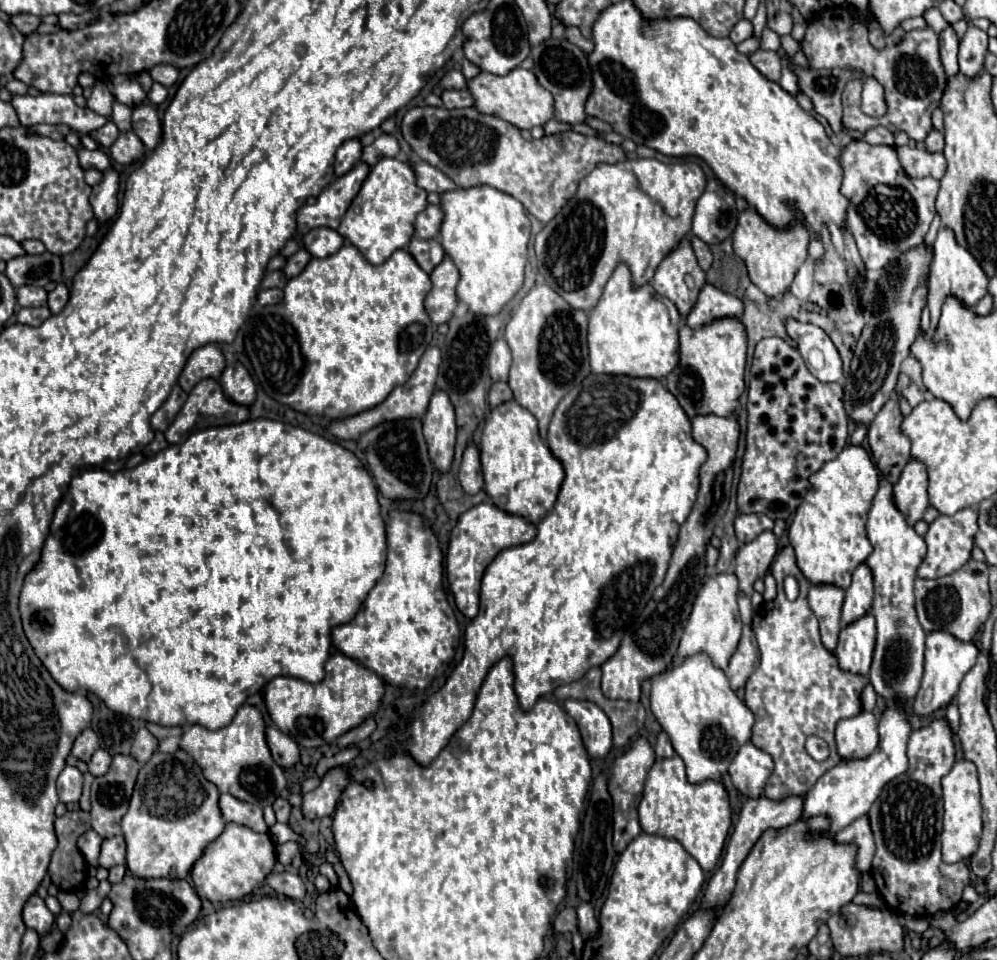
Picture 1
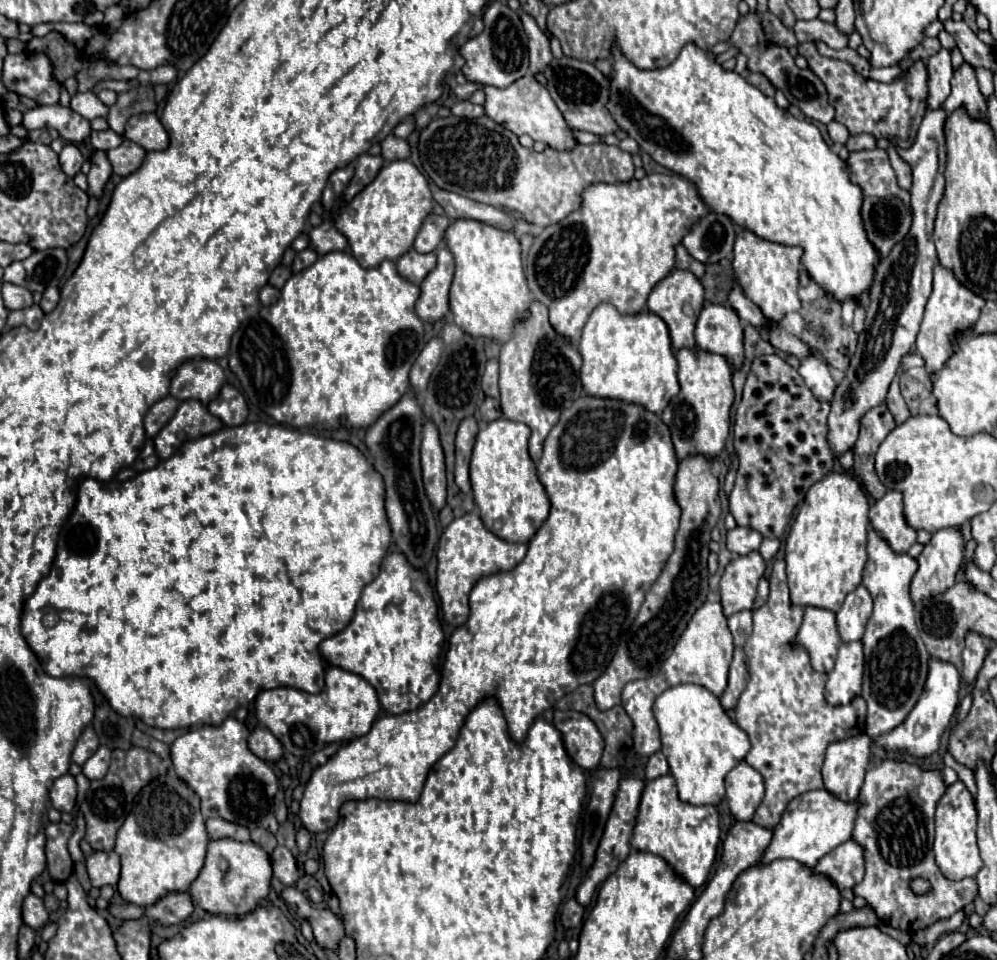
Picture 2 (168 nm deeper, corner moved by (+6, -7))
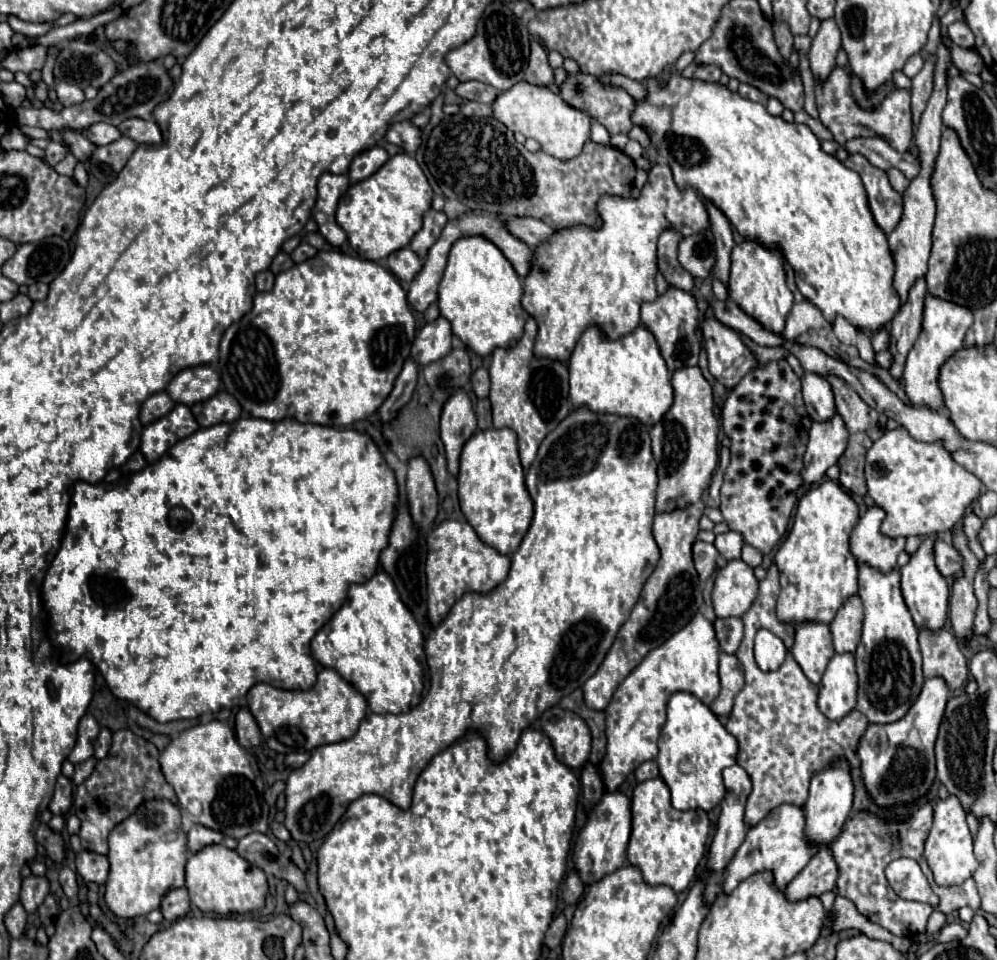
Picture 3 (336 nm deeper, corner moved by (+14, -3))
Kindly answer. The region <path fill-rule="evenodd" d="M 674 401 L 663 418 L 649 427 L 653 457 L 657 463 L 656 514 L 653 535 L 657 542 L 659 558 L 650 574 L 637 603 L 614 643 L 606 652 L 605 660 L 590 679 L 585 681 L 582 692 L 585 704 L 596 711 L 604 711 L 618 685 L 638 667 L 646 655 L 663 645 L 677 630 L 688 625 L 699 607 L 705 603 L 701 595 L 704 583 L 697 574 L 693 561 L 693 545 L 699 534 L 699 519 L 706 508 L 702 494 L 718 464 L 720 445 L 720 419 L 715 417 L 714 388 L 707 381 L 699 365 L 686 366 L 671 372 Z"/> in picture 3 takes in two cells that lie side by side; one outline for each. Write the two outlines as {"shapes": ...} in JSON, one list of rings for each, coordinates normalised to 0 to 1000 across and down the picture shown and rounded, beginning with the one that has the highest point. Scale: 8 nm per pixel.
{"shapes":[[[[701,380],[688,381],[673,388],[676,418],[665,435],[651,445],[655,476],[659,482],[660,504],[658,533],[687,528],[704,519],[720,483],[722,436],[717,434],[716,404]]],[[[703,520],[687,528],[658,533],[656,536],[654,553],[661,573],[659,590],[656,590],[655,598],[645,608],[642,622],[629,647],[619,658],[616,670],[608,679],[607,688],[584,715],[587,733],[591,738],[606,741],[616,720],[629,703],[640,695],[652,678],[665,672],[679,656],[690,651],[691,646],[701,638],[701,632],[707,628],[708,620],[703,620],[706,607],[702,604],[695,584],[695,568],[700,563],[701,541],[707,529],[707,522]]]]}

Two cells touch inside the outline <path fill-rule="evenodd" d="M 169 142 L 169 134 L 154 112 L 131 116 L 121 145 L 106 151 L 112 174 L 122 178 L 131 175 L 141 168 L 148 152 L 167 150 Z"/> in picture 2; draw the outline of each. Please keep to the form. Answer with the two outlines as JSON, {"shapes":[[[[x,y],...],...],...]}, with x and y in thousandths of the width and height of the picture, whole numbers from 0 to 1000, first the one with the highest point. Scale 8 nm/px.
{"shapes":[[[[154,117],[131,121],[124,134],[124,144],[147,158],[168,156],[171,148],[168,135]]],[[[123,144],[123,148],[118,153],[106,157],[112,181],[122,185],[141,175],[147,159],[143,153],[126,144]]]]}

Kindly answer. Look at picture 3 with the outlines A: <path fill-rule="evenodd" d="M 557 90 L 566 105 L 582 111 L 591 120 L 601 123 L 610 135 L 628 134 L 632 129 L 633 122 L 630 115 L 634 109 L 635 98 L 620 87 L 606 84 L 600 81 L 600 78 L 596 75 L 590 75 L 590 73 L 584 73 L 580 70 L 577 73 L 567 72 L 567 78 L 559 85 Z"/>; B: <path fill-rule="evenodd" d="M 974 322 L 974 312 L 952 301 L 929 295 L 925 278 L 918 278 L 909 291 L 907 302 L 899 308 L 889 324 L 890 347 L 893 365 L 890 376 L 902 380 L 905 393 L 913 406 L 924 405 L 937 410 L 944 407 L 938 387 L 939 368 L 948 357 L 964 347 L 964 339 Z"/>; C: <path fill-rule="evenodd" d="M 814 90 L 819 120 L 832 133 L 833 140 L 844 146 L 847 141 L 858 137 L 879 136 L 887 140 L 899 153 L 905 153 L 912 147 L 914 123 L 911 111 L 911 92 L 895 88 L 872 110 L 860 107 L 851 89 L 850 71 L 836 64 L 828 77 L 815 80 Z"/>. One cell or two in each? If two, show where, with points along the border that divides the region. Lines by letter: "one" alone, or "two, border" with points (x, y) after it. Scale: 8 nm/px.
A: one
B: two, border (927, 293), (923, 299), (921, 327), (905, 358), (901, 374), (902, 379)
C: one

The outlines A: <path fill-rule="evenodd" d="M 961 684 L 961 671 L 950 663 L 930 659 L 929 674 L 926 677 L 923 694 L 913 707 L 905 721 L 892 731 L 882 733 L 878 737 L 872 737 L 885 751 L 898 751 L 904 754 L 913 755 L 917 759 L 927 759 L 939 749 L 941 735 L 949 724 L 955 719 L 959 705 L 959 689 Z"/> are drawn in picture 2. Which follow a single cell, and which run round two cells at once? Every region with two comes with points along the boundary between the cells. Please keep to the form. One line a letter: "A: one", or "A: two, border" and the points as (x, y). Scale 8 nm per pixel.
A: one

